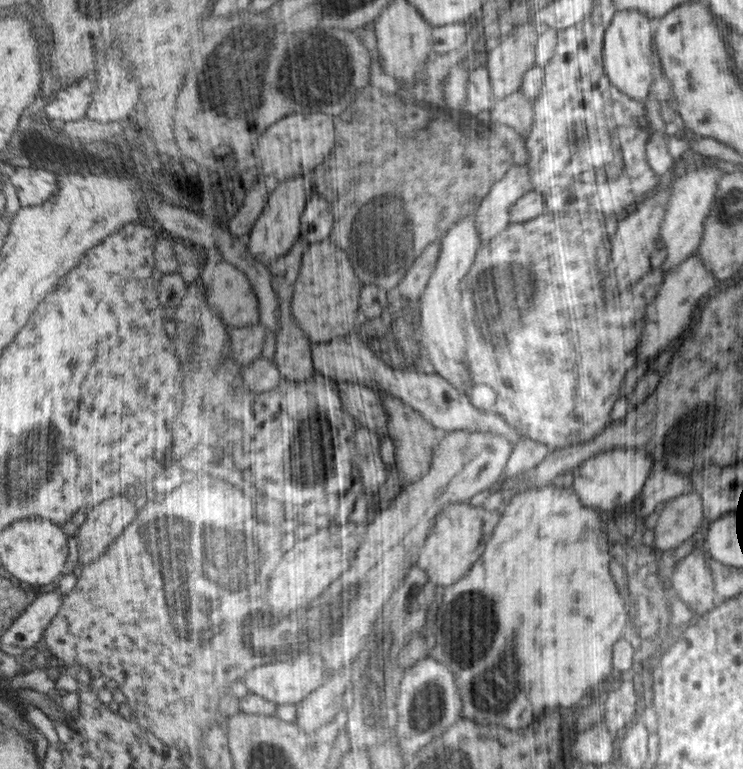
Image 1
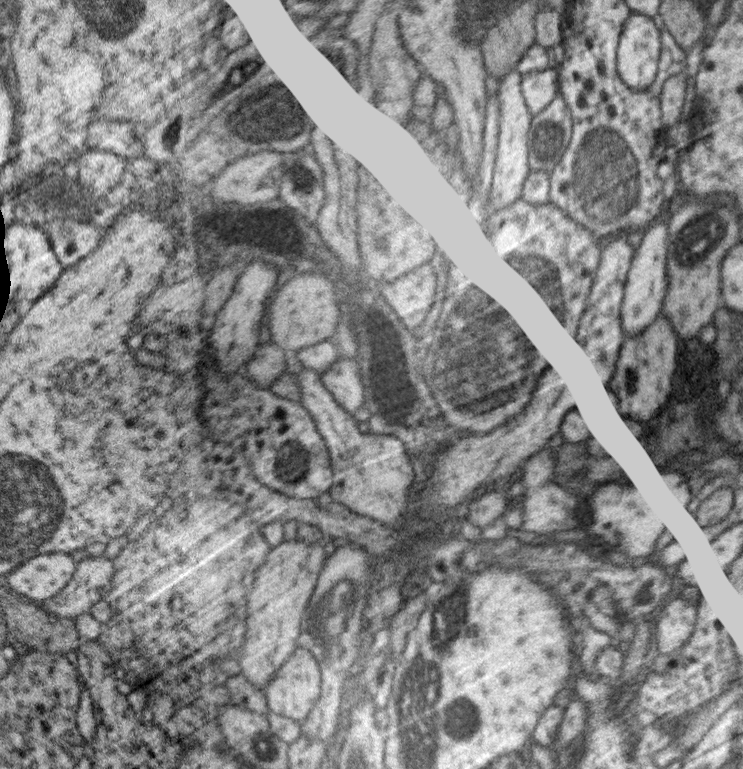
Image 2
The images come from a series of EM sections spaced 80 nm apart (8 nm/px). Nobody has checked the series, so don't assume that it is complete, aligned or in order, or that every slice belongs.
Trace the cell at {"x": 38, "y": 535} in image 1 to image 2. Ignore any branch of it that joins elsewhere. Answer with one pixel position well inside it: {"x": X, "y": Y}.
{"x": 38, "y": 579}

